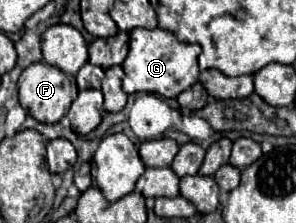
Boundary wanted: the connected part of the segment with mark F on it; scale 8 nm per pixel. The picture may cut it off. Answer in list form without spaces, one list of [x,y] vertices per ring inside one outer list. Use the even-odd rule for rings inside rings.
[[[39,61],[19,77],[19,103],[39,123],[57,123],[77,95],[71,86],[63,71]]]

